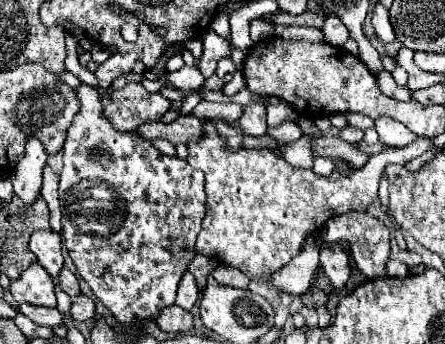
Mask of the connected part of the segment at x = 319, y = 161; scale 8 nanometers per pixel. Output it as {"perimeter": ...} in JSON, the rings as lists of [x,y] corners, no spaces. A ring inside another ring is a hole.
{"perimeter":[[[316,157],[312,171],[318,175],[330,175],[334,171],[334,159],[332,157]]]}

